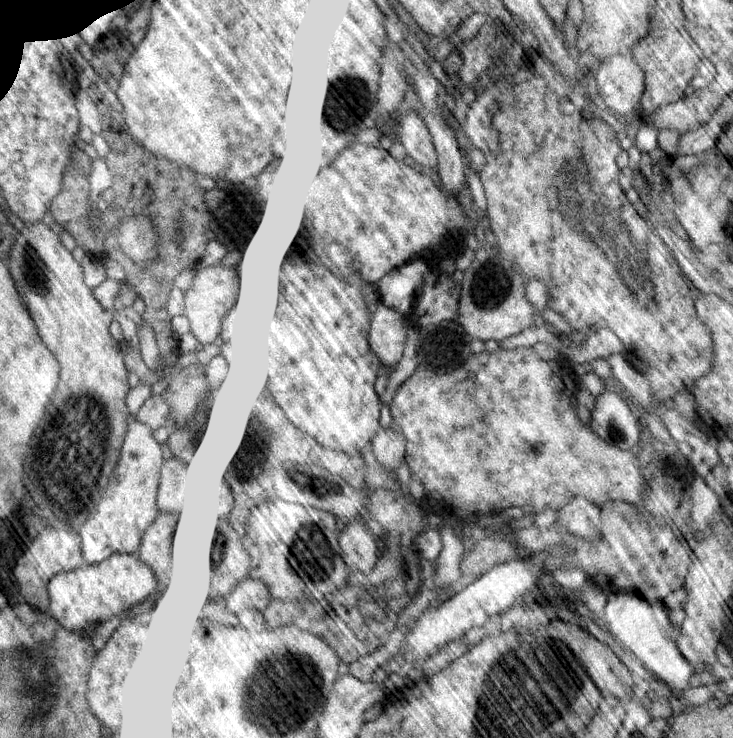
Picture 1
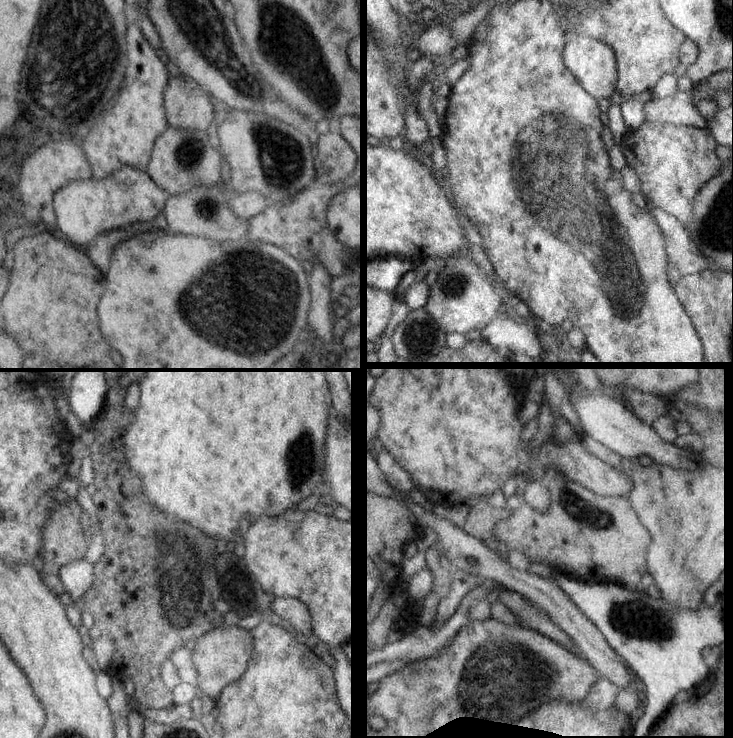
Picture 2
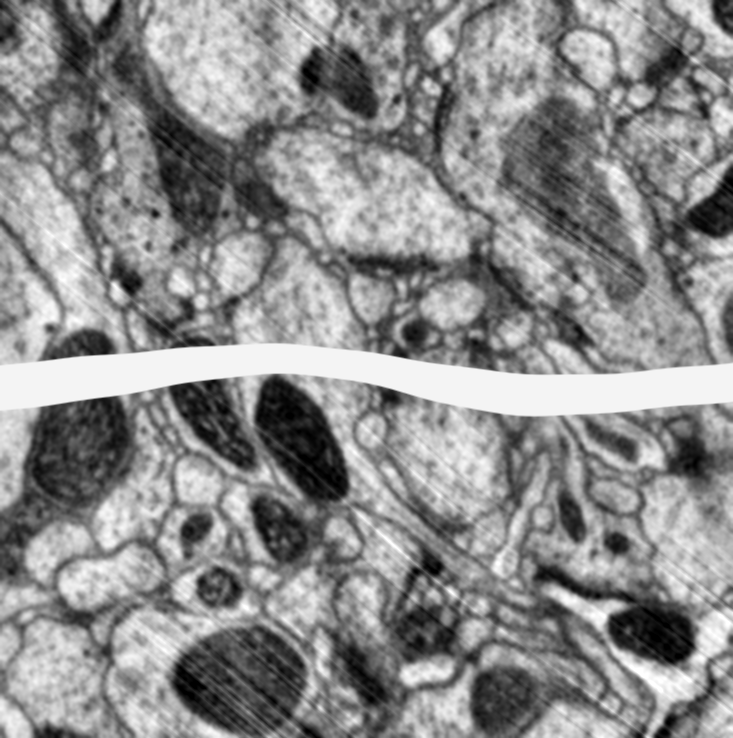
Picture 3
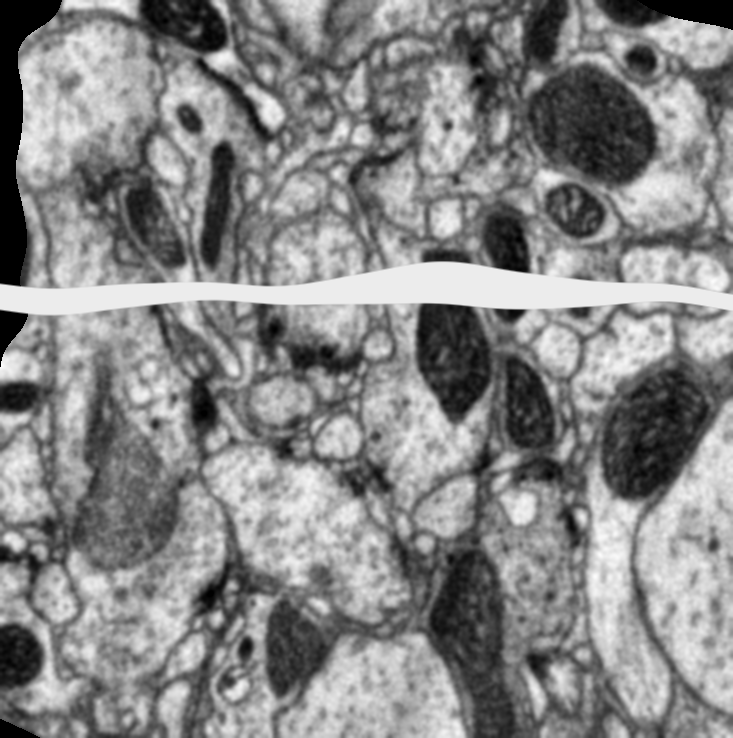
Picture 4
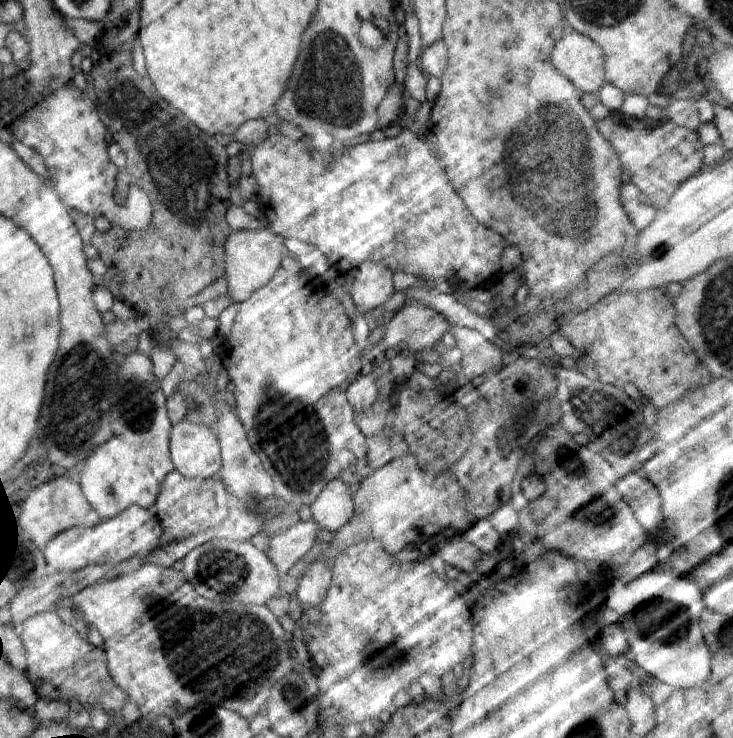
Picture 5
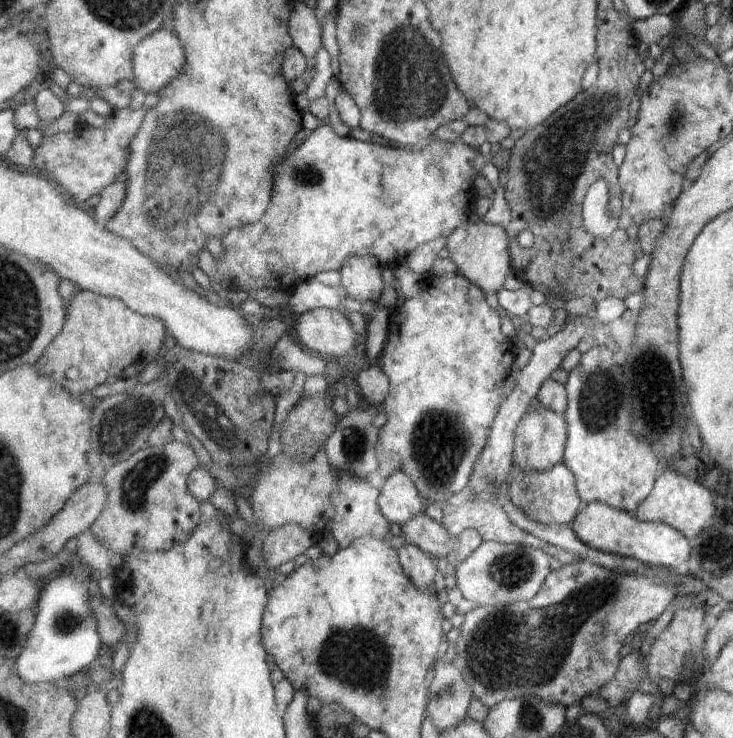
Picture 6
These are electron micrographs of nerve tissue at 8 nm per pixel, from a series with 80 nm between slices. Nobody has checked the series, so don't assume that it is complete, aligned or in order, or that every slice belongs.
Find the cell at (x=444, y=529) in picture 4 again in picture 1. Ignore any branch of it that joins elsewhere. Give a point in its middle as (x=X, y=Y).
(x=214, y=292)

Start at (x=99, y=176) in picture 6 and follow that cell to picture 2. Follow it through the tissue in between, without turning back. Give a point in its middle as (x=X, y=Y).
(x=674, y=162)

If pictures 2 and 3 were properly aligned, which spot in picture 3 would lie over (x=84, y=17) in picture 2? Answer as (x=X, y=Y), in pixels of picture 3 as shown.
(x=92, y=409)

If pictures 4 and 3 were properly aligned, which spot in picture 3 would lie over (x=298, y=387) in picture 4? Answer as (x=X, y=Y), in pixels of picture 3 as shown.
(x=428, y=326)

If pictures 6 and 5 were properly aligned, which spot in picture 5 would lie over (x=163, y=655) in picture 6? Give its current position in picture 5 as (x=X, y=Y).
(x=569, y=655)

